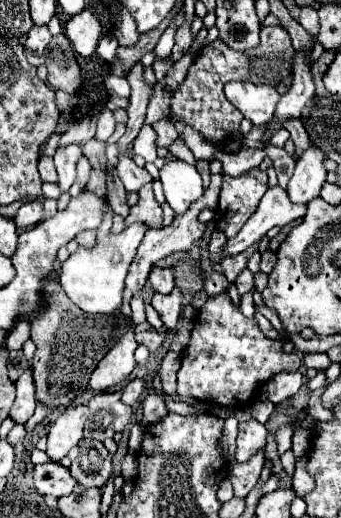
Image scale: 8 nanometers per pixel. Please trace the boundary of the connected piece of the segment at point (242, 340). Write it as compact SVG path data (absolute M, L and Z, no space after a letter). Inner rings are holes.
M221 293L209 297L199 309L199 317L191 331L191 341L181 355L177 393L225 407L247 405L277 373L297 371L299 367L301 357L297 353L285 353L281 341L267 339L259 331L257 323L233 305L229 293Z

